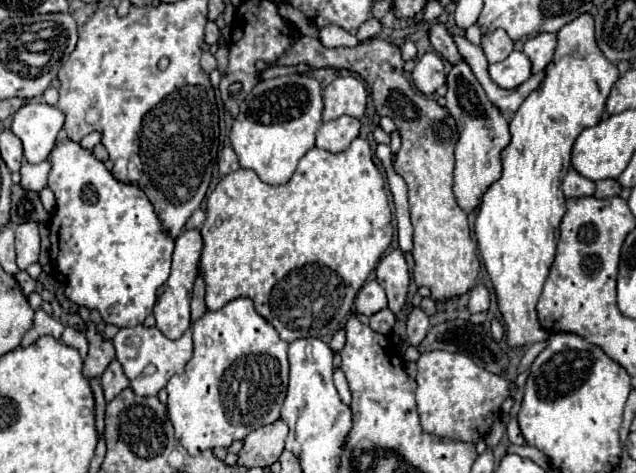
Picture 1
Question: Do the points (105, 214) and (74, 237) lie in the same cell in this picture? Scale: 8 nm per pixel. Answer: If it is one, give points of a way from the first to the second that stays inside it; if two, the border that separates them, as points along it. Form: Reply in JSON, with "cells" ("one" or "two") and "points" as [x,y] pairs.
{"cells":"one","points":[[92,228]]}

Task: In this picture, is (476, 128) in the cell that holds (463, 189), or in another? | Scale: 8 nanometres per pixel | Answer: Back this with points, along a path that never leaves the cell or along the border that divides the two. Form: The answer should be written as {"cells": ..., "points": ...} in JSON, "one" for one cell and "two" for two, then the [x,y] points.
{"cells":"one","points":[[469,147]]}

